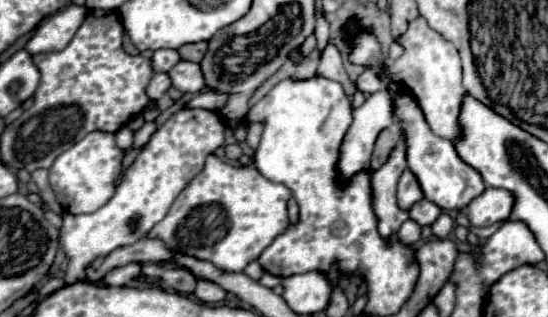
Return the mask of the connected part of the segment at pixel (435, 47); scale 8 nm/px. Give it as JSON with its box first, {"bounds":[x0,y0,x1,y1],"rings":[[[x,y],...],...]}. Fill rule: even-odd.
{"bounds":[386,16,464,140],"rings":[[[422,16],[412,20],[408,24],[408,30],[396,42],[404,48],[404,54],[388,66],[386,84],[398,84],[398,92],[406,90],[416,100],[430,130],[436,136],[454,140],[454,136],[458,134],[458,108],[464,96],[462,66],[456,46],[442,34],[434,32]]]}

